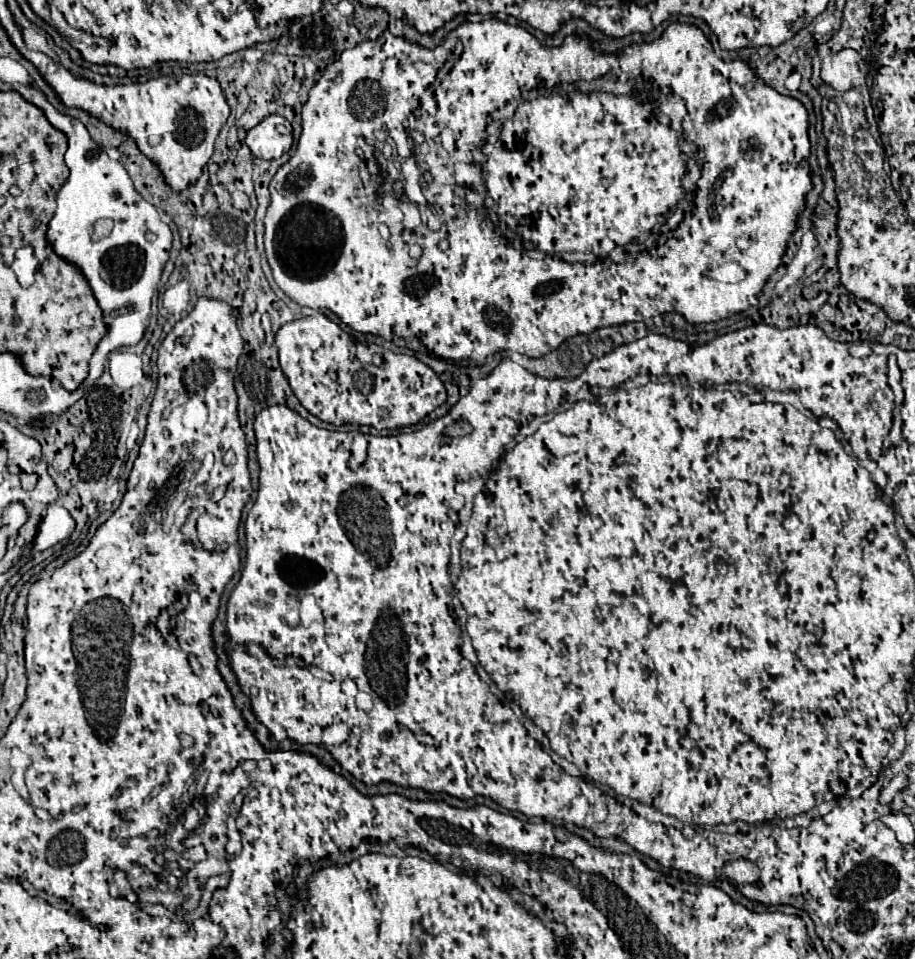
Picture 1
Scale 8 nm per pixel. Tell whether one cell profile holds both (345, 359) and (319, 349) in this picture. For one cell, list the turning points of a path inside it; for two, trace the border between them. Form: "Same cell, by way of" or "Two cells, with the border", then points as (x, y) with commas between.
Same cell, by way of (331, 354)

